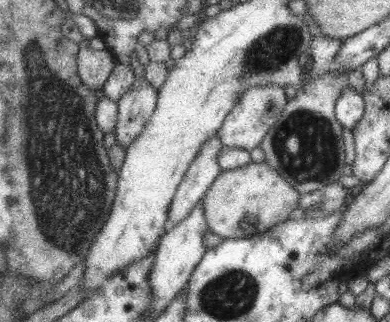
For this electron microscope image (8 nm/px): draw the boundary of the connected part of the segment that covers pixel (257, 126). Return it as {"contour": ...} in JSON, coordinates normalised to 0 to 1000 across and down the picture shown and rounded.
{"contour":[[[654,267],[623,283],[556,401],[554,419],[567,438],[567,453],[615,460],[631,469],[659,457],[669,429],[679,422],[679,410],[700,391],[705,373],[713,373],[736,317],[731,280],[721,267]]]}

